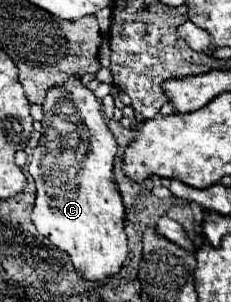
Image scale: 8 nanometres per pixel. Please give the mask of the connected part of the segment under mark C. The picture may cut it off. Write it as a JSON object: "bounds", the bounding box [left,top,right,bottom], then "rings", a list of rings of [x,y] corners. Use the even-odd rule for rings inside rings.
{"bounds":[28,77,128,279],"rings":[[[70,77],[66,85],[56,85],[46,93],[44,109],[44,129],[38,145],[28,155],[28,171],[36,181],[36,203],[32,209],[32,223],[40,231],[40,235],[48,237],[54,245],[66,251],[78,271],[86,279],[102,279],[106,275],[118,273],[128,249],[126,249],[126,233],[124,233],[124,205],[114,183],[114,157],[116,157],[116,139],[106,127],[102,119],[100,103],[94,93],[84,87],[80,77]]]}

